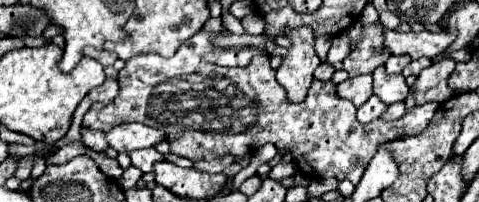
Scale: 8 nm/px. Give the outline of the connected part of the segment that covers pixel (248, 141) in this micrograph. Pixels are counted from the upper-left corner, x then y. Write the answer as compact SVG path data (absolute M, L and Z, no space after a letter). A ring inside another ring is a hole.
M221 28L217 34L201 30L183 42L173 58L161 58L157 54L133 56L119 72L117 98L109 106L93 104L83 118L83 128L107 132L111 126L123 122L149 124L167 134L173 154L189 160L213 160L223 154L243 156L271 142L291 152L301 174L311 180L333 176L337 180L349 178L357 184L379 144L401 134L419 134L427 128L439 106L437 102L425 102L395 122L379 118L371 124L359 124L355 106L335 94L333 82L321 80L313 80L305 100L293 104L277 84L267 54L253 56L255 60L247 68L225 68L203 58L207 52L219 50L213 44L217 36L229 34L227 28Z

